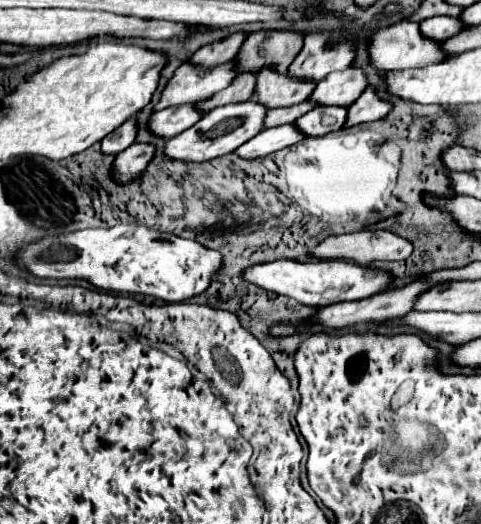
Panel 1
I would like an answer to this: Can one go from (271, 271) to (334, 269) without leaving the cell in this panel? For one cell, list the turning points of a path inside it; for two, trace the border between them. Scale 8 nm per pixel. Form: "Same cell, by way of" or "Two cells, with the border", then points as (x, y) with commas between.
Same cell, by way of (303, 273)

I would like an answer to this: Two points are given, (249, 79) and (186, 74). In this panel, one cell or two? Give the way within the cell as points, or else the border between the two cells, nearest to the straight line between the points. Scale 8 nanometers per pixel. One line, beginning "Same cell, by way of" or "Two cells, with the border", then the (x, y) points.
Two cells, with the border (196, 106), (197, 103), (208, 100), (208, 98), (217, 94), (220, 90), (230, 86), (234, 81), (235, 75)

